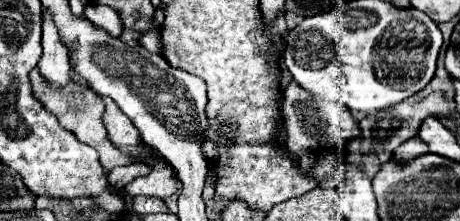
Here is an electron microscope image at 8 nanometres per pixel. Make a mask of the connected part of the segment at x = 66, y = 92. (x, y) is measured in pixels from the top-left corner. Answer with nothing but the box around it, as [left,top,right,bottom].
[30,68,136,172]

